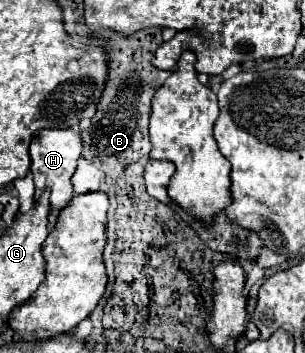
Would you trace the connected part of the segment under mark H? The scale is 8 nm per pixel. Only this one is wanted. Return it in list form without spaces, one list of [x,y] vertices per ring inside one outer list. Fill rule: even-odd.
[[[42,129],[36,133],[36,137],[30,143],[30,159],[32,159],[30,173],[34,175],[34,183],[36,183],[36,197],[48,187],[52,213],[60,213],[60,209],[66,207],[68,201],[72,199],[70,179],[74,175],[80,153],[82,153],[82,137],[72,129]]]

